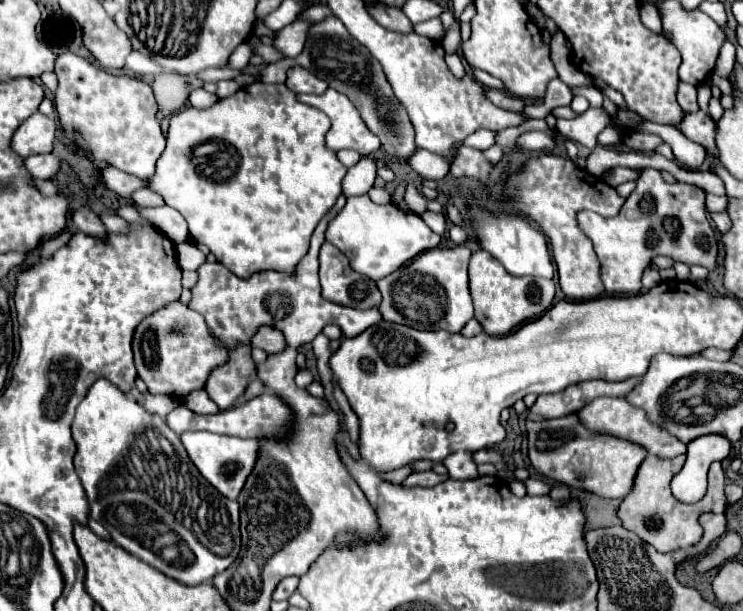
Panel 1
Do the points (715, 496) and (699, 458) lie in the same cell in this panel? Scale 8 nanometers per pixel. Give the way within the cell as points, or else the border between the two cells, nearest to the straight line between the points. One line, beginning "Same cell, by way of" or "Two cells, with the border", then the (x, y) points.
Two cells, with the border (689, 504), (692, 502), (697, 502), (700, 498), (703, 498), (705, 496), (708, 487), (708, 470), (710, 469), (710, 466), (714, 462), (725, 463)

